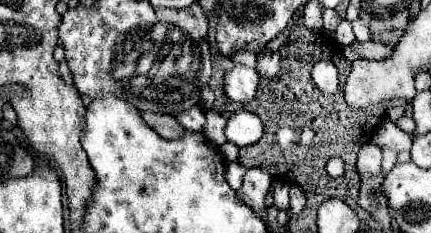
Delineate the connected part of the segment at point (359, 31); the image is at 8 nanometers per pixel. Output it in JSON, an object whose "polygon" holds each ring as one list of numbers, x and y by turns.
{"polygon":[[360,17,352,22,352,28,356,41,364,43,371,40,369,28]]}

